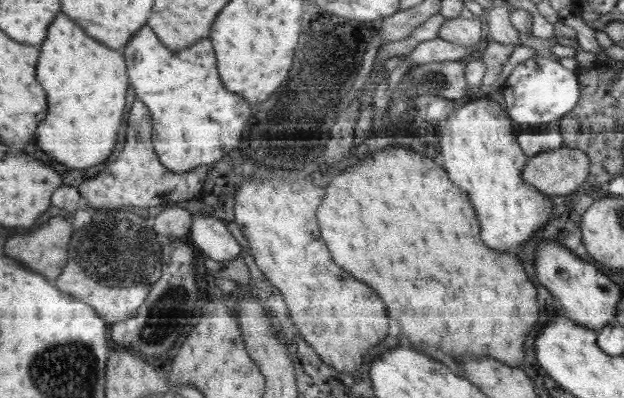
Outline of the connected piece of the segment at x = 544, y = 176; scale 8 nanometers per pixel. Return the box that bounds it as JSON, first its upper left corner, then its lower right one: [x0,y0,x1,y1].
[523,146,591,197]

